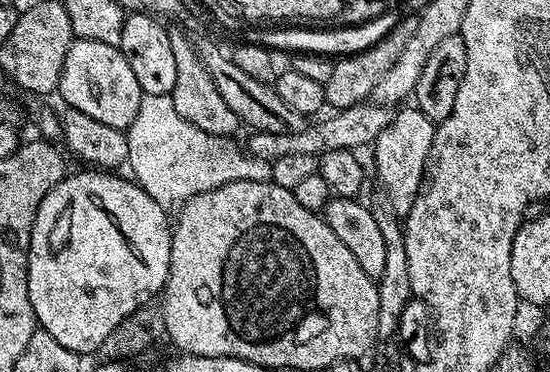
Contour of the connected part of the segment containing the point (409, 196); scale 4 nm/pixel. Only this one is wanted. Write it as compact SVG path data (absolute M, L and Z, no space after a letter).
M398 109L392 115L375 142L371 146L373 162L377 165L377 178L381 181L384 197L388 198L396 214L408 214L411 204L421 191L421 179L425 176L425 159L431 152L435 124L421 110Z

